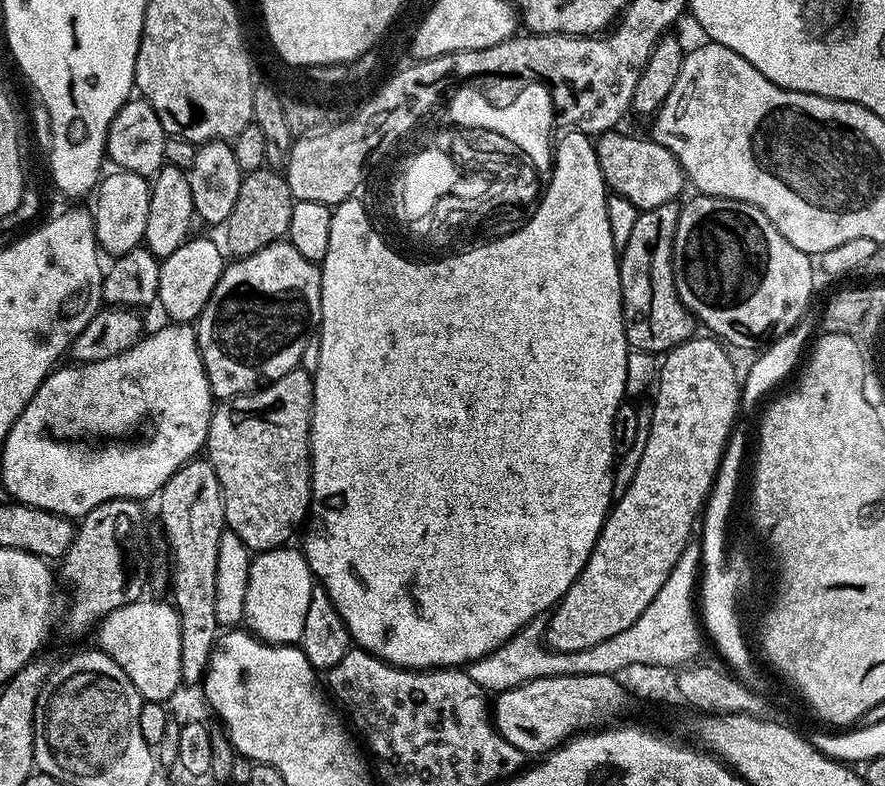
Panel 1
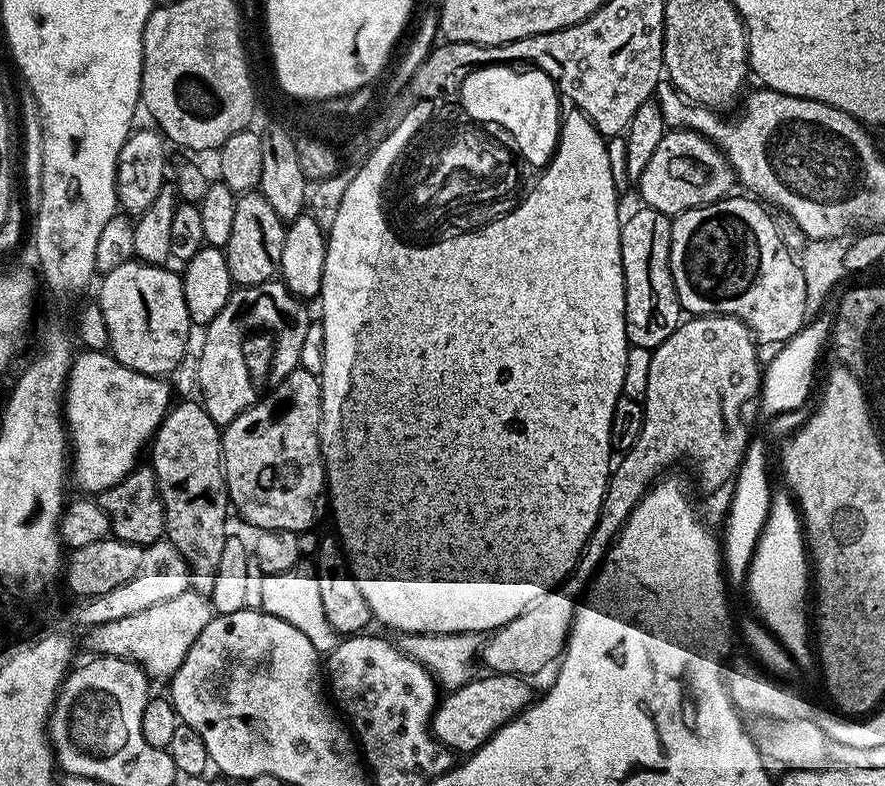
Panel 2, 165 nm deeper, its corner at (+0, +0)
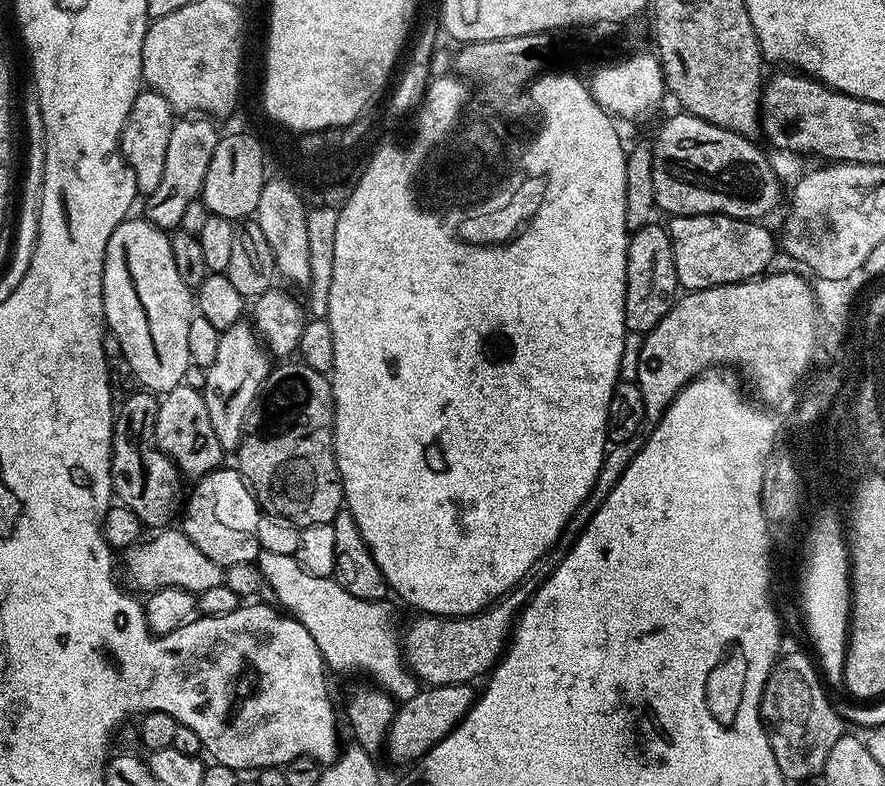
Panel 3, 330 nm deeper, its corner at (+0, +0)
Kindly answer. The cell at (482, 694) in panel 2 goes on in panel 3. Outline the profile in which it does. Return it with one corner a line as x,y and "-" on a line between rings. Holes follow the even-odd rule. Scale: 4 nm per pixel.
451,684
434,688
425,687
414,698
403,701
396,709
396,716
388,731
386,753
396,764
411,765
428,753
442,738
446,738
464,721
464,716
474,703
472,684

